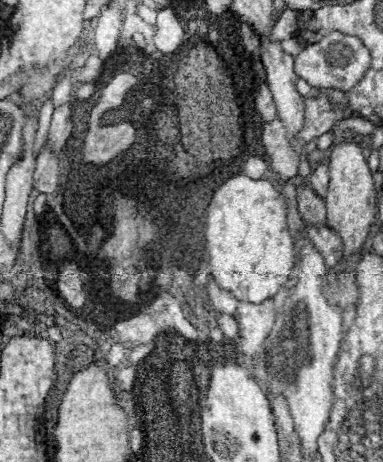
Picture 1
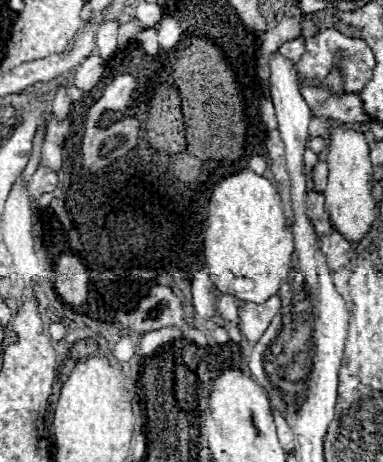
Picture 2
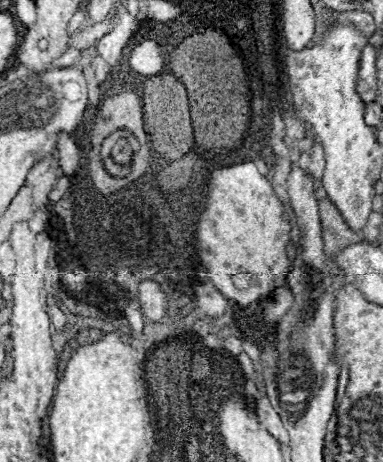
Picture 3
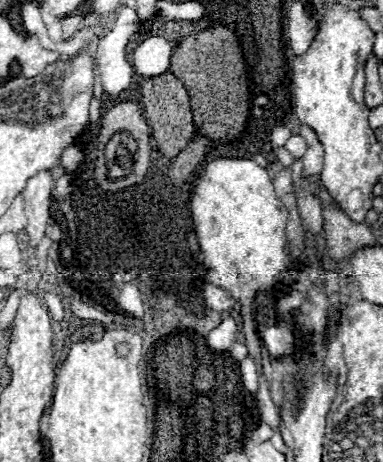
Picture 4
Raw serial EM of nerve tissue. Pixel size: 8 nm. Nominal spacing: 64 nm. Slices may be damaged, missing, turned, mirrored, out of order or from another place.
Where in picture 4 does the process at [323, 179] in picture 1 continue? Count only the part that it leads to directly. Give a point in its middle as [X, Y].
[313, 159]

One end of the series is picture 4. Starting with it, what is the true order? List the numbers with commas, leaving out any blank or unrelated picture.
4, 3, 2, 1

